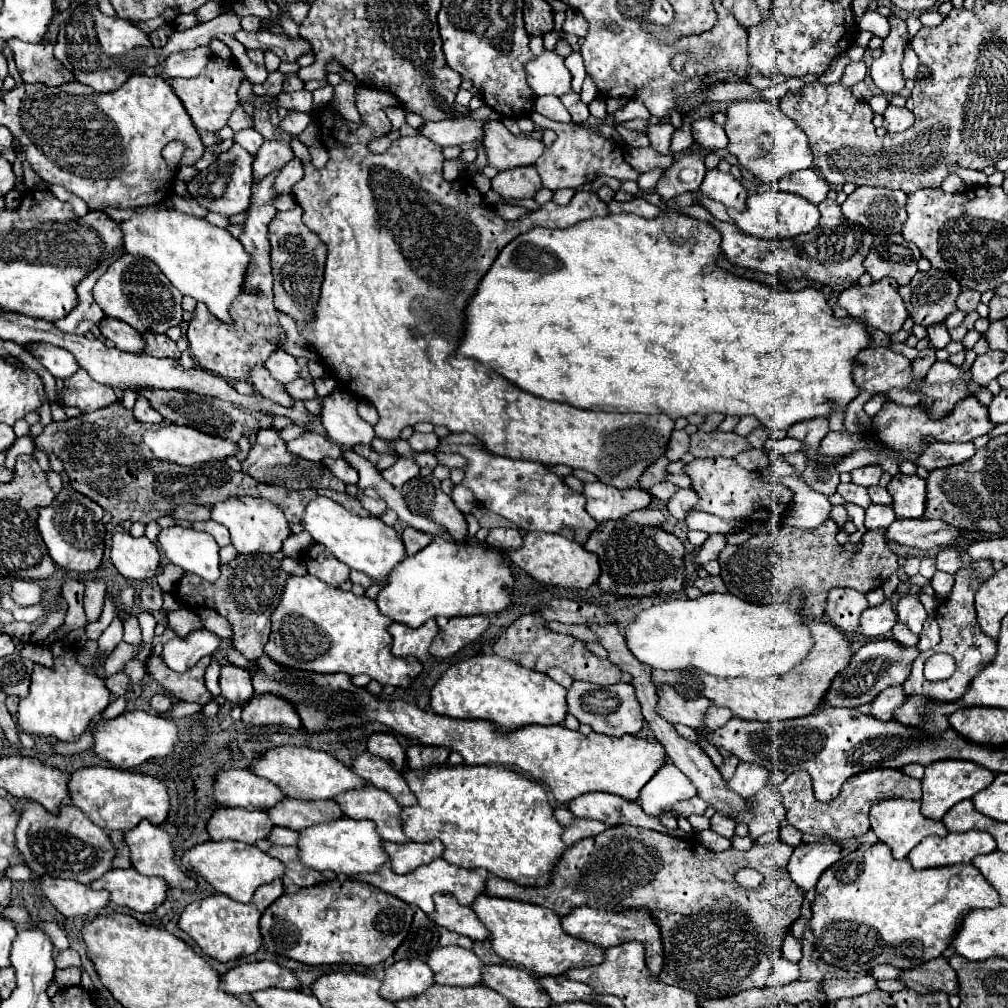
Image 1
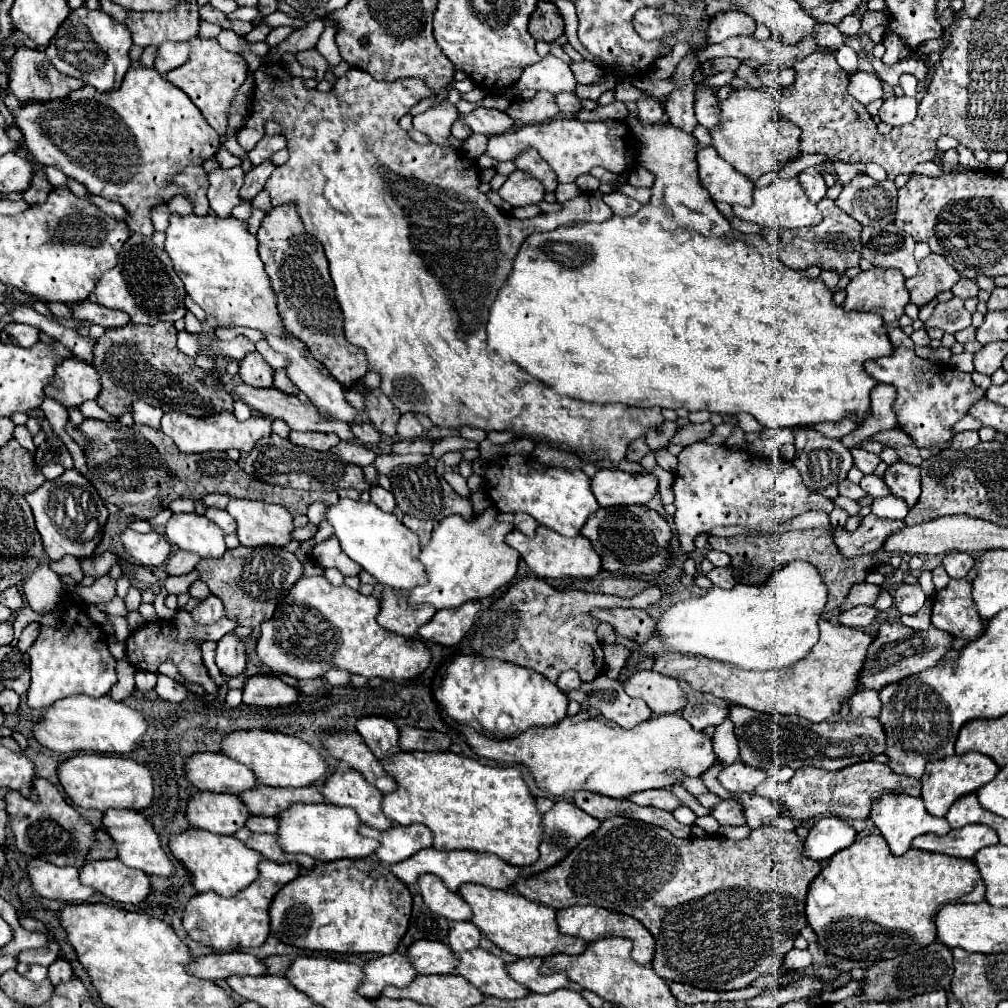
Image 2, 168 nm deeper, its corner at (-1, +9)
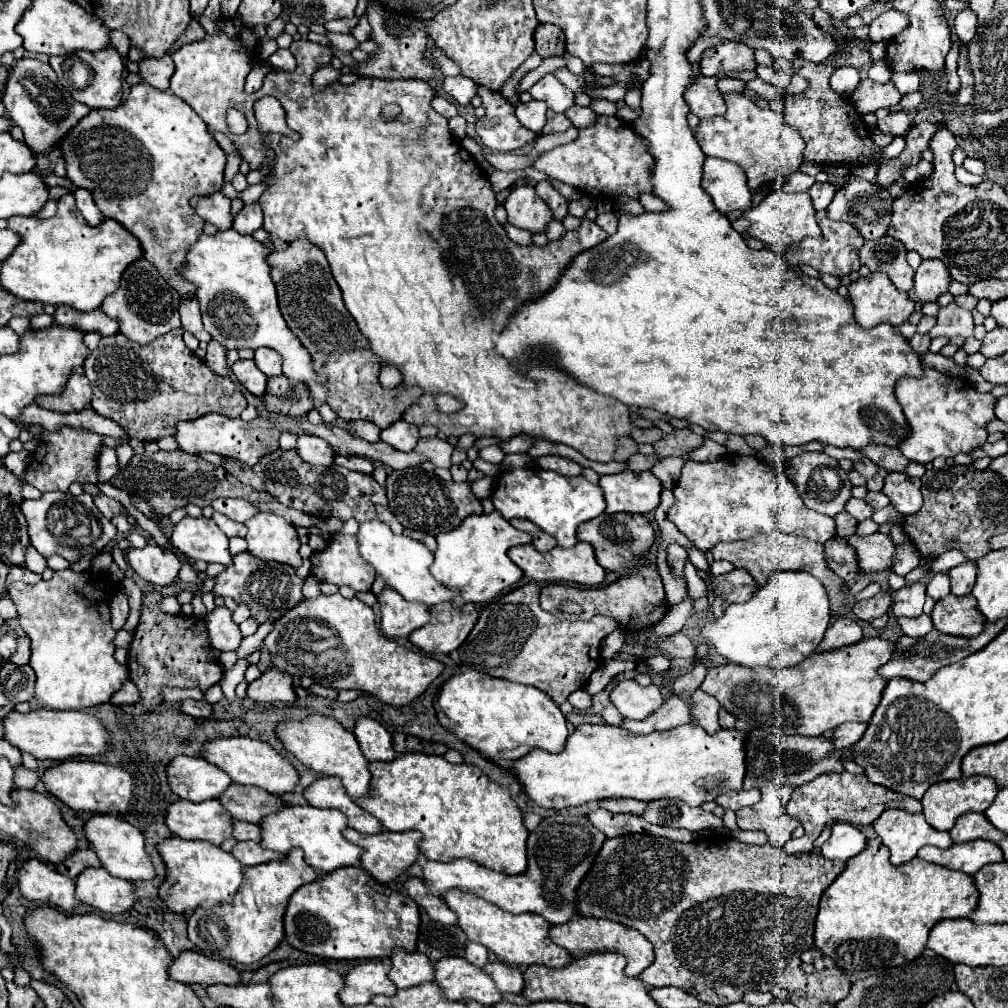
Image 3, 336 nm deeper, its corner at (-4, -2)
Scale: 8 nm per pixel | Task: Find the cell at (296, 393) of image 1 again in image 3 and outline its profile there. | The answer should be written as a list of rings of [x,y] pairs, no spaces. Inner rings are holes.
[[[272,376],[266,382],[266,392],[262,394],[262,402],[268,412],[282,416],[306,416],[312,404],[312,392],[304,388],[304,384],[296,384],[296,380],[288,380],[288,376]]]

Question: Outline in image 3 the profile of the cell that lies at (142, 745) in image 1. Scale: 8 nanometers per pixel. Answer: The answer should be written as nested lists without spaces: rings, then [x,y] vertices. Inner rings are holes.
[[[12,710],[4,720],[4,740],[12,742],[22,754],[32,754],[38,760],[68,760],[74,756],[96,756],[106,752],[108,734],[102,722],[86,712],[74,710],[30,710],[28,714],[20,714]]]

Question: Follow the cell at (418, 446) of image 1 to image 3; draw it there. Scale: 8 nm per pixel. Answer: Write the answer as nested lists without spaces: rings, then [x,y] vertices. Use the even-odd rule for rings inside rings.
[[[398,420],[396,424],[382,430],[382,440],[400,452],[410,452],[420,440],[420,434],[414,424],[408,424],[406,420]]]

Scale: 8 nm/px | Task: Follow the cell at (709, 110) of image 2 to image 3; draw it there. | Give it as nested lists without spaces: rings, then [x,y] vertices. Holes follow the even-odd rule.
[[[700,74],[686,90],[684,100],[690,106],[690,112],[694,112],[698,118],[714,118],[726,112],[722,92],[716,86],[716,78],[706,78]]]

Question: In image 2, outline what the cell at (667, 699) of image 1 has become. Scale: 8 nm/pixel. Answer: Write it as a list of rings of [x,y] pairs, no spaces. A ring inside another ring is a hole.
[[[637,671],[625,683],[625,693],[643,699],[655,715],[679,713],[687,705],[687,693],[681,689],[679,679],[655,671]]]

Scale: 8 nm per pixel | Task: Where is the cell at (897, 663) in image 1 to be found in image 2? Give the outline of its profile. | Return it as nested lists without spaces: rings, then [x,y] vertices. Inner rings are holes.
[[[891,621],[881,623],[881,629],[875,635],[873,645],[869,645],[869,649],[867,649],[865,665],[861,669],[861,689],[865,687],[865,689],[879,691],[885,685],[891,685],[893,681],[901,681],[903,677],[921,673],[923,669],[937,665],[937,661],[949,649],[951,639],[953,637],[949,633],[945,633],[933,625],[927,631],[917,631],[917,629],[909,629],[899,623],[891,623]]]

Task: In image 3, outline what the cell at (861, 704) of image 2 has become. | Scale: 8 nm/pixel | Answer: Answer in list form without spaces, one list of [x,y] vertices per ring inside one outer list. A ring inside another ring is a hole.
[[[842,724],[840,728],[834,730],[832,742],[834,742],[834,750],[844,750],[850,748],[852,744],[856,744],[860,740],[860,736],[864,734],[868,724]]]

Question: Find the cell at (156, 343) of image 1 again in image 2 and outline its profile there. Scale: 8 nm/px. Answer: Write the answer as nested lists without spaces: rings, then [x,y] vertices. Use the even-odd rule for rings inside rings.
[[[169,321],[157,323],[157,325],[133,325],[133,323],[129,323],[123,329],[105,331],[105,335],[101,339],[97,339],[97,343],[95,343],[95,363],[93,363],[93,367],[97,367],[97,371],[101,375],[101,383],[103,383],[103,389],[97,397],[99,407],[103,407],[107,413],[119,417],[123,411],[131,411],[131,403],[135,399],[141,399],[153,407],[161,407],[165,413],[179,411],[179,413],[193,415],[193,417],[233,413],[231,393],[227,393],[225,389],[213,389],[213,387],[207,387],[205,383],[201,383],[199,379],[205,375],[205,371],[199,369],[191,357],[183,355],[177,349],[175,341],[177,341],[177,329]]]

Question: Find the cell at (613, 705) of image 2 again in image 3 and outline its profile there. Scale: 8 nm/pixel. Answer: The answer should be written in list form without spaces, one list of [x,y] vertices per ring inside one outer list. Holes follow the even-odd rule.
[[[672,692],[672,696],[662,704],[662,708],[656,710],[652,716],[644,720],[624,720],[622,728],[630,730],[632,734],[650,734],[656,730],[670,730],[684,722],[690,722],[688,704],[678,692]]]

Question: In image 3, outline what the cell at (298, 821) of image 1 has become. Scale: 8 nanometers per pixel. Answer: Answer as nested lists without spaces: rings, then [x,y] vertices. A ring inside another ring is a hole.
[[[234,782],[224,790],[224,796],[220,796],[218,800],[220,800],[220,804],[224,804],[224,808],[228,810],[228,814],[232,818],[244,820],[244,822],[254,822],[254,824],[258,824],[270,812],[284,808],[284,804],[278,796],[264,792],[262,788],[240,786]]]

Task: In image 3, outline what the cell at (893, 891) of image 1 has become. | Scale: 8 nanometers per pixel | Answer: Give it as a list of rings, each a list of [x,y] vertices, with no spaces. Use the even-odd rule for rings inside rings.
[[[884,844],[868,846],[852,860],[846,862],[844,872],[826,888],[820,900],[820,910],[816,918],[814,944],[824,956],[832,958],[834,964],[846,972],[872,970],[884,966],[900,966],[922,954],[928,932],[942,918],[968,918],[968,914],[978,904],[978,890],[972,876],[956,872],[944,866],[930,864],[920,858],[912,858],[902,866],[890,864],[890,852]]]

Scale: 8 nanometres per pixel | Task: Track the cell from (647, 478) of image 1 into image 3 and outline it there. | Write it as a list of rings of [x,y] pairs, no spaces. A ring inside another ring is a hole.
[[[622,436],[622,438],[616,442],[614,460],[616,460],[616,462],[624,462],[624,460],[628,460],[632,454],[636,454],[636,452],[638,452],[638,444],[636,444],[632,438]]]

